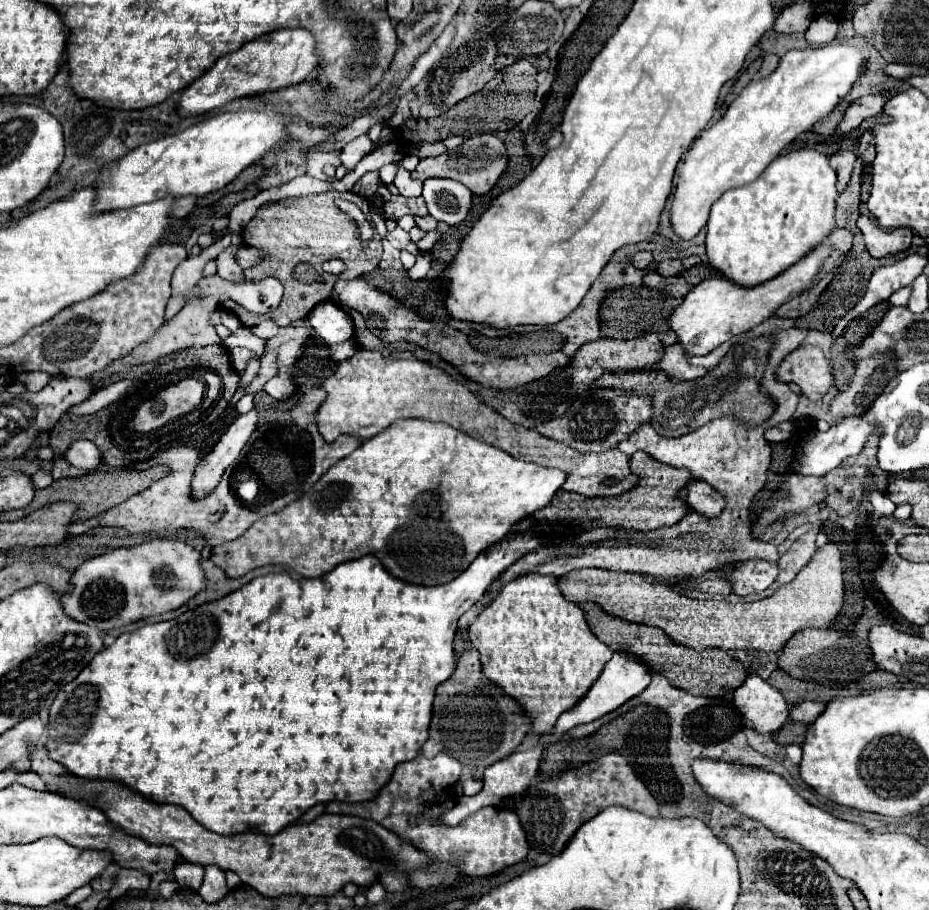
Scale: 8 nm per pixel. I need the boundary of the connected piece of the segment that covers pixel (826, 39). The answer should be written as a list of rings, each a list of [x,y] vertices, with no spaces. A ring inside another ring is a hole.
[[[819,16],[811,22],[811,26],[805,32],[805,40],[811,46],[825,46],[831,44],[837,36],[839,22],[833,16]]]

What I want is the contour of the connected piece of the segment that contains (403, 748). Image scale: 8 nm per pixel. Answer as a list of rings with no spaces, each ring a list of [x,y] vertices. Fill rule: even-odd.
[[[533,532],[509,534],[509,538],[481,552],[481,556],[473,560],[473,564],[463,574],[443,586],[413,586],[395,580],[391,574],[387,574],[387,570],[375,556],[343,562],[335,570],[315,580],[293,580],[287,572],[259,576],[217,602],[203,604],[181,614],[175,620],[147,624],[135,632],[121,634],[109,648],[103,648],[103,652],[99,652],[99,656],[95,656],[95,660],[91,660],[91,664],[87,664],[87,668],[83,668],[83,672],[71,684],[61,688],[55,702],[51,704],[45,748],[51,754],[51,760],[63,764],[73,776],[87,780],[123,782],[127,788],[131,788],[133,792],[137,790],[151,802],[177,804],[185,808],[199,824],[223,836],[233,836],[235,832],[249,830],[271,836],[297,822],[303,812],[315,804],[333,800],[349,804],[371,800],[371,796],[375,796],[375,792],[379,792],[379,788],[383,788],[383,784],[391,780],[395,766],[413,760],[427,740],[435,688],[455,670],[453,638],[457,620],[475,602],[479,602],[479,598],[501,572],[505,572],[513,562],[539,546],[541,538]]]

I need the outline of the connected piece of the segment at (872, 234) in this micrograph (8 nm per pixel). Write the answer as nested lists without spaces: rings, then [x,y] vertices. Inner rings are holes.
[[[859,216],[857,228],[861,230],[861,234],[865,238],[865,246],[873,258],[897,254],[897,252],[903,252],[911,246],[913,232],[909,228],[883,230],[869,216]]]

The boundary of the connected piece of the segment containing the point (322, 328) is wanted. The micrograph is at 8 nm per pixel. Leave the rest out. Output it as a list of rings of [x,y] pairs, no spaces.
[[[325,300],[313,308],[308,316],[311,327],[316,329],[326,344],[340,343],[353,336],[353,320],[347,312]]]

